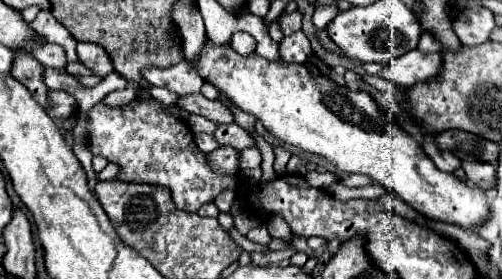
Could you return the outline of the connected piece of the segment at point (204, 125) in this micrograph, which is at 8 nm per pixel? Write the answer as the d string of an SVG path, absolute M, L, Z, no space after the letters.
M191 115L189 117L189 127L191 127L193 133L213 133L213 131L217 131L219 125L213 123L213 121L209 121L209 119L205 119L205 117Z

